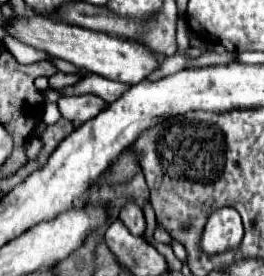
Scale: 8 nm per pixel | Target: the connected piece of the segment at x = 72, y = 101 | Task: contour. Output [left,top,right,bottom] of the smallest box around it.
[57,93,107,123]

